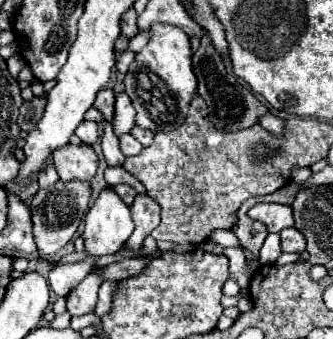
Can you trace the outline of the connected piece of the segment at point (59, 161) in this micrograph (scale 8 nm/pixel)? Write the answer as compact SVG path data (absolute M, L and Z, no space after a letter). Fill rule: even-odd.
M65 145L53 151L53 163L63 181L93 179L97 171L97 155L91 145Z

